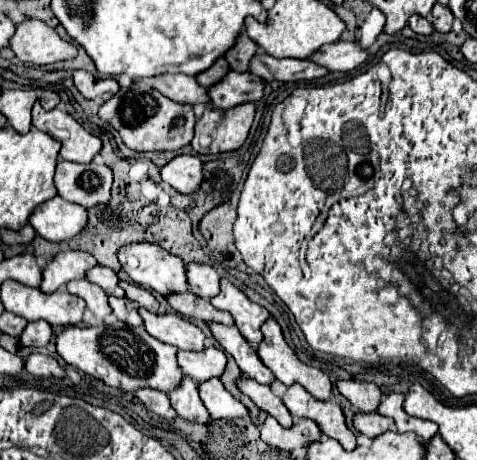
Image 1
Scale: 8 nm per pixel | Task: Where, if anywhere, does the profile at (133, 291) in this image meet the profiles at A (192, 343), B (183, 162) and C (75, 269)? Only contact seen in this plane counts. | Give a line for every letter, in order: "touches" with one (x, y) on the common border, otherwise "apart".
A: touches (148, 310)
B: apart
C: apart

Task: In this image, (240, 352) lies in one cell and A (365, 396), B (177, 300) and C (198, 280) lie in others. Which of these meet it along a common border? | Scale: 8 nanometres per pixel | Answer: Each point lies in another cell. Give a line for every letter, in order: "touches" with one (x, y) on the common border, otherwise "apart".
A: apart
B: touches (220, 323)
C: apart

